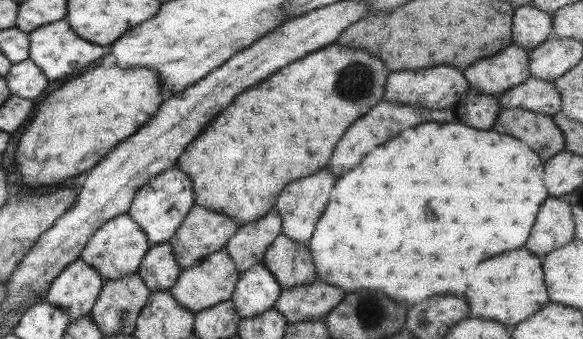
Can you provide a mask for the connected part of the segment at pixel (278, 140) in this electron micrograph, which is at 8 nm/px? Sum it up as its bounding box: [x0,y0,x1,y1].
[175,43,390,227]

